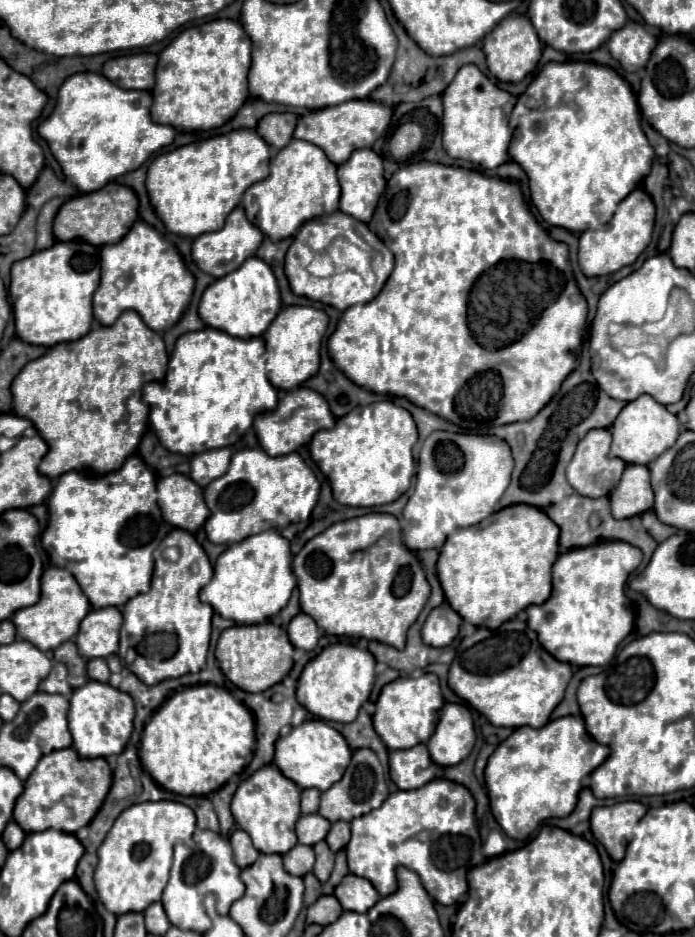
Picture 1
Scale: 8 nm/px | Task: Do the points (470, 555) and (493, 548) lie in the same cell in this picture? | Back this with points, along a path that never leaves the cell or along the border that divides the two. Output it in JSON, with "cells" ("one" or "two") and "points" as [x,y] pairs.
{"cells":"one","points":[[481,554]]}

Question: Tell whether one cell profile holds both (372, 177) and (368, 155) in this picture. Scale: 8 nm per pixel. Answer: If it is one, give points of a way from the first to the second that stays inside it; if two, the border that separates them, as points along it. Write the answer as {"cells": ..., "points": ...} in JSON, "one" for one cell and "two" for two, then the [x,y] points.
{"cells":"one","points":[[377,169]]}

